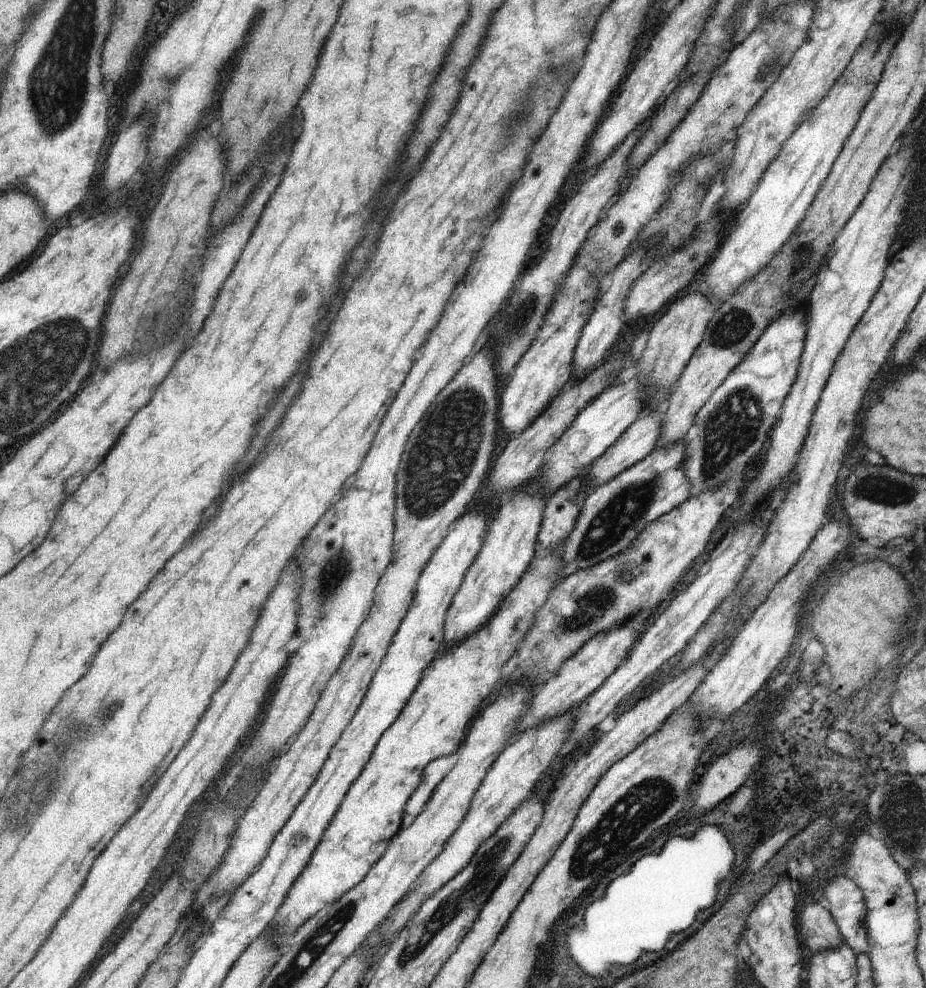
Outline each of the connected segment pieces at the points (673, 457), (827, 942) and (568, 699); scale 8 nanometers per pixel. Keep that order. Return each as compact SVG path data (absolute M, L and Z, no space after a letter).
M685 440L657 447L645 460L594 489L585 500L584 511L573 534L565 540L565 548L561 548L561 564L565 564L565 568L561 568L561 578L625 552L645 528L689 499L693 484L685 470L687 460Z
M817 903L805 904L797 914L797 922L798 936L804 950L808 952L807 956L812 957L817 952L839 948L839 944L843 944L830 912Z
M659 606L654 611L641 612L633 619L629 619L623 626L617 626L612 631L597 634L595 638L589 640L581 648L580 652L577 652L577 655L564 662L564 666L560 668L556 675L549 676L542 684L537 684L532 707L525 718L521 720L521 728L518 734L529 730L529 728L537 728L547 720L553 720L557 716L567 714L573 706L580 706L588 696L599 690L601 685L605 684L629 658L633 645L638 641L637 635L645 631L661 608L662 606Z

